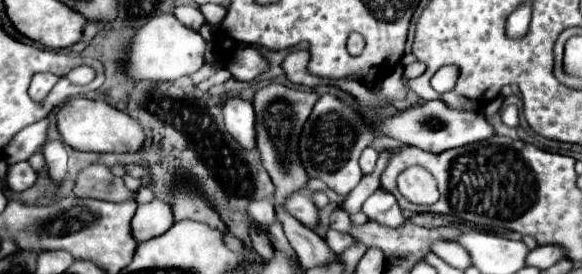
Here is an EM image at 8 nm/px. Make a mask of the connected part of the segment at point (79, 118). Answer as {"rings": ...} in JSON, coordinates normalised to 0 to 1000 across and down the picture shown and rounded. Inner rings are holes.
{"rings":[[[149,358],[115,365],[98,416],[98,467],[112,526],[139,555],[218,562],[242,547],[253,511],[246,460],[232,431],[225,431],[218,409],[187,387],[177,365],[149,365]]]}

